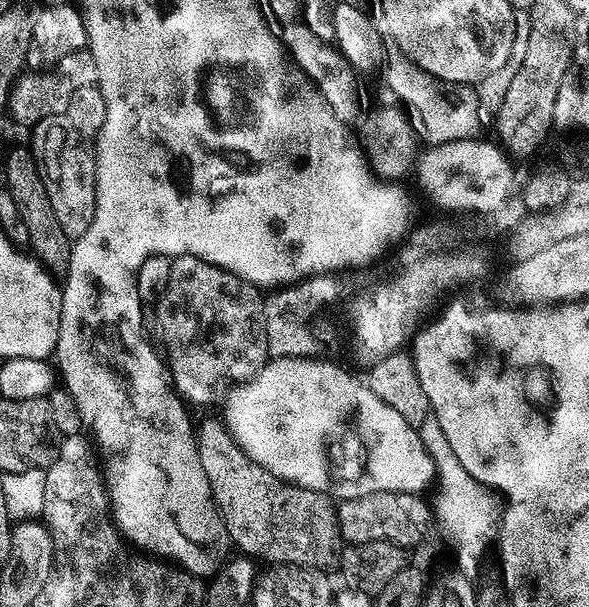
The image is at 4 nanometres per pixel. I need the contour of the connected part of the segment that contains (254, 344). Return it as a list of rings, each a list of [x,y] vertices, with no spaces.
[[[177,256],[173,259],[172,281],[160,303],[155,305],[154,312],[157,322],[160,323],[160,336],[164,339],[165,348],[163,351],[172,373],[172,382],[176,385],[176,391],[189,405],[212,404],[233,386],[251,380],[263,370],[270,359],[264,301],[261,289],[225,268],[214,266],[196,256]]]

